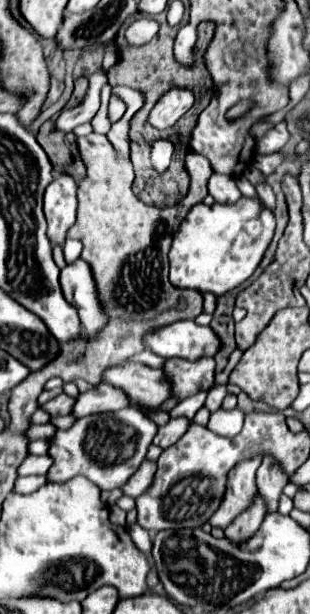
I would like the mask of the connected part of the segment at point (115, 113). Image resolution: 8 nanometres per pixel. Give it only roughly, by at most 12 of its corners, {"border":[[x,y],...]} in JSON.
{"border":[[110,97],[108,117],[116,123],[124,111],[126,105],[122,105],[122,99]]}

